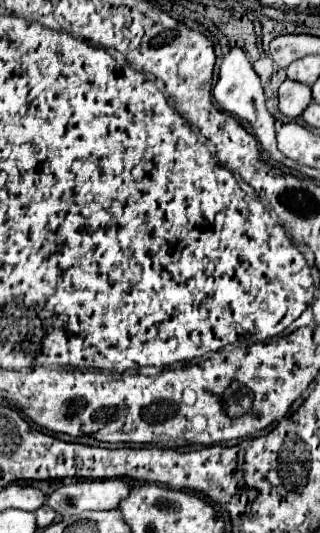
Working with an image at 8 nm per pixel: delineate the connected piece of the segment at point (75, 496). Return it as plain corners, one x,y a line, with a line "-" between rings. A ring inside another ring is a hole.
122,479
82,481
56,489
48,497
48,505
62,517
78,515
86,509
118,509
130,489
132,487

